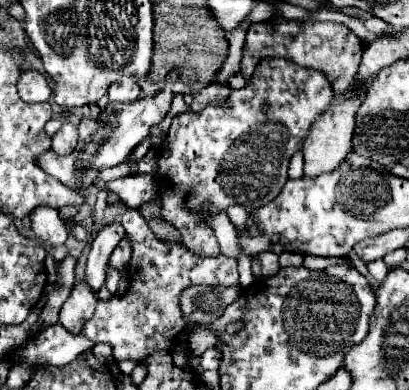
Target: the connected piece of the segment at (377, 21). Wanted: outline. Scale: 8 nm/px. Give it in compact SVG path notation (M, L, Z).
M377 16L367 18L363 24L365 24L365 28L367 28L369 32L373 32L373 34L383 34L383 32L387 30L387 22L381 20L381 18L377 18Z

